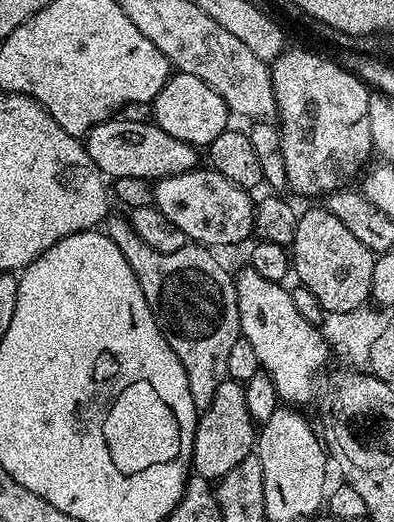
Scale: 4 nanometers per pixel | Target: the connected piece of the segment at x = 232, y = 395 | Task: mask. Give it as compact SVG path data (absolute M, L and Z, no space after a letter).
M225 378L217 385L213 401L202 408L195 425L191 465L194 474L212 481L222 479L233 465L245 461L257 447L257 425L249 417L249 405L245 405L245 389L235 379Z

